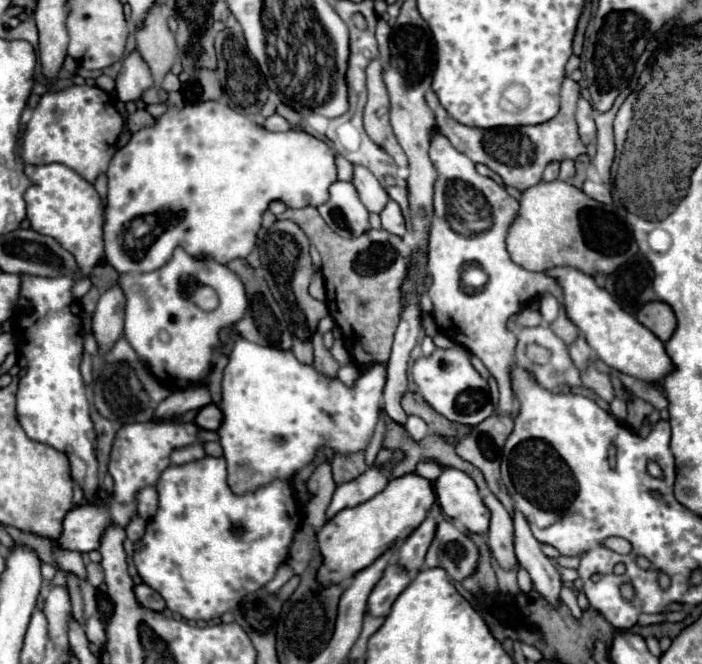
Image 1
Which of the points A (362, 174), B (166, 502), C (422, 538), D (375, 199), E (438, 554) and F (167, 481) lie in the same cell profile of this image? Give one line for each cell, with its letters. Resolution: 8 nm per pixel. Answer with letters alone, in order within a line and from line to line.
A D
B F
C
E

